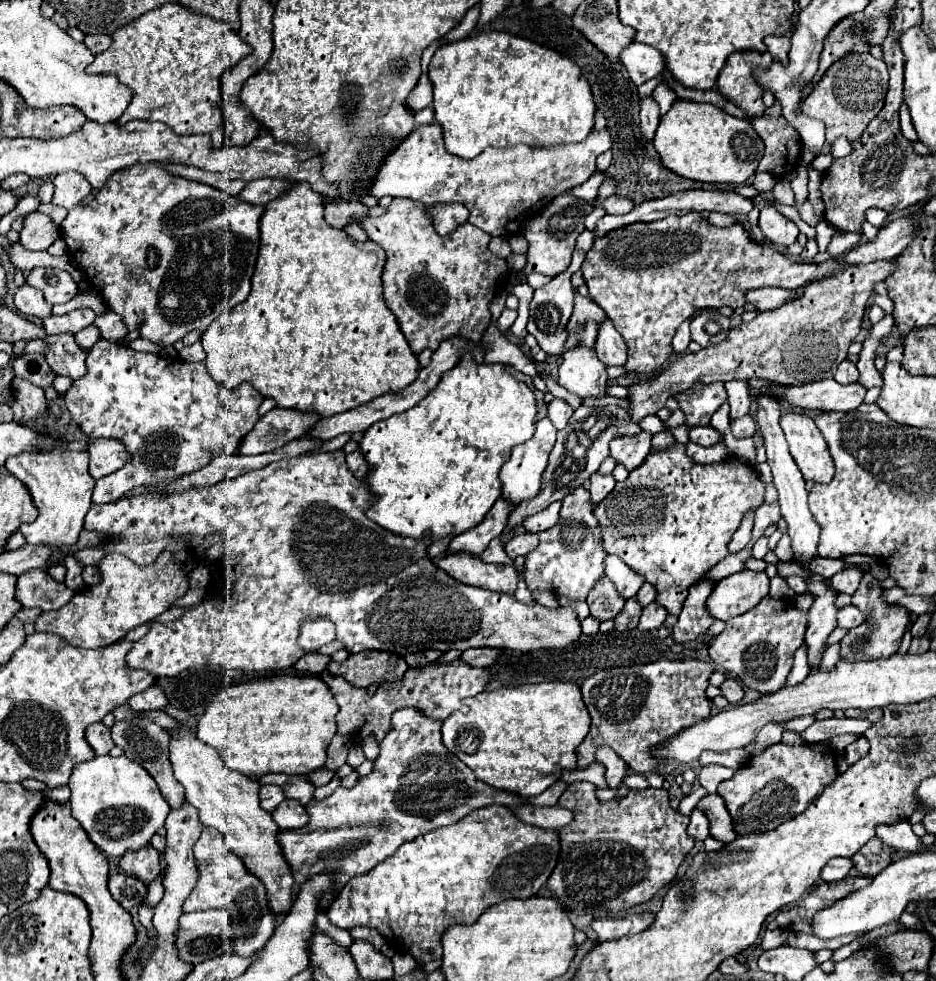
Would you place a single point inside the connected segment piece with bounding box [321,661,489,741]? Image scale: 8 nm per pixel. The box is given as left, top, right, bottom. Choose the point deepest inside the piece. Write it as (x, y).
(438, 690)

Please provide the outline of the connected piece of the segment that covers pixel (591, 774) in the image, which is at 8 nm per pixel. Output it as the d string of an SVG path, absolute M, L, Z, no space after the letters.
M593 761L587 769L575 769L575 771L565 771L561 773L559 781L563 783L573 783L573 781L589 781L599 789L607 789L605 781L605 765L601 761Z

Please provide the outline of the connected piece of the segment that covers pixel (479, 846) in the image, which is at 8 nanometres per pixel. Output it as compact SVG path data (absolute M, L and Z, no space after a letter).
M501 805L481 807L453 825L403 843L373 871L353 877L326 915L343 929L373 927L387 943L401 945L399 949L411 953L419 963L429 963L441 959L441 933L449 925L473 923L501 899L537 895L555 869L557 855L557 831L527 825Z

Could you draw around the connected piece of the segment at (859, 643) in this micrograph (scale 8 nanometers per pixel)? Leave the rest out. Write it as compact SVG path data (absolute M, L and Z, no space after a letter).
M865 573L861 579L859 589L853 593L851 603L857 605L859 611L863 611L865 623L861 623L855 629L849 629L847 635L841 639L841 651L839 657L845 657L847 661L861 661L861 657L891 657L893 653L897 653L903 633L907 629L907 625L911 625L911 613L897 603L887 603L883 597L885 589L881 587L879 579L875 579L871 573Z

